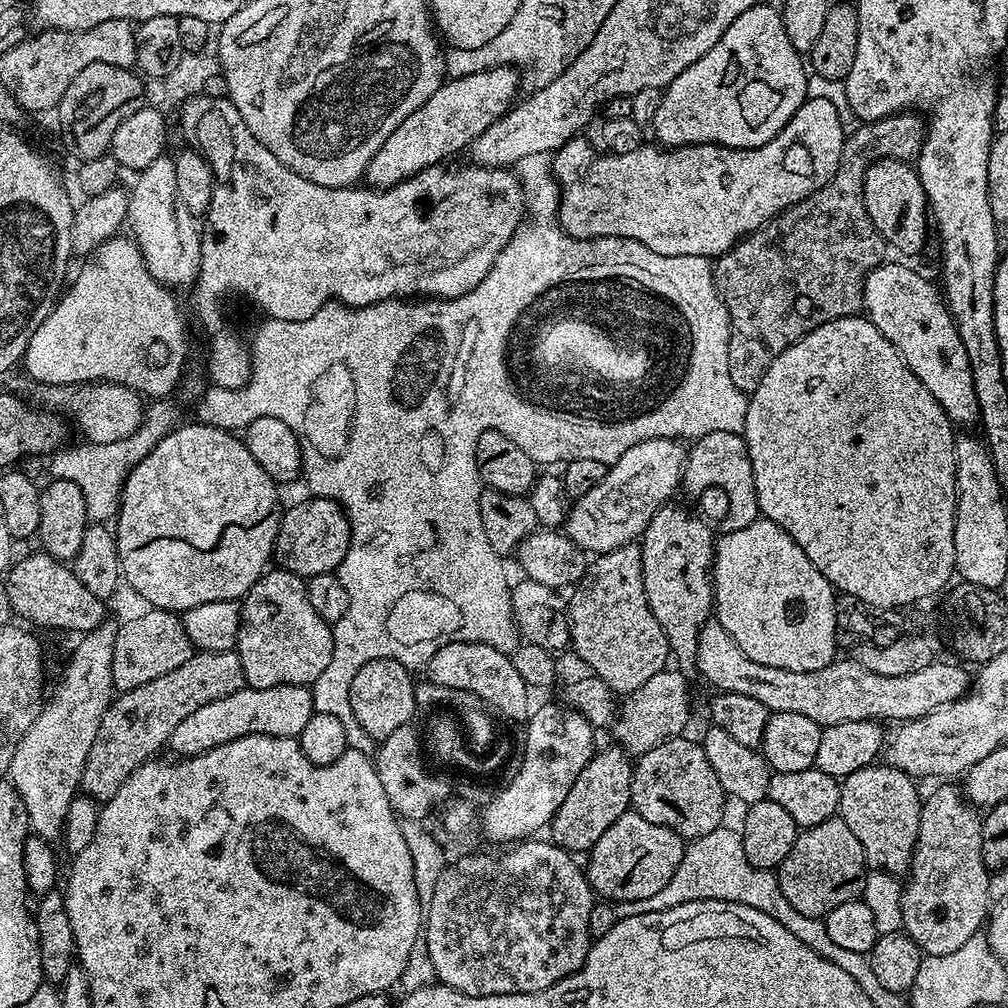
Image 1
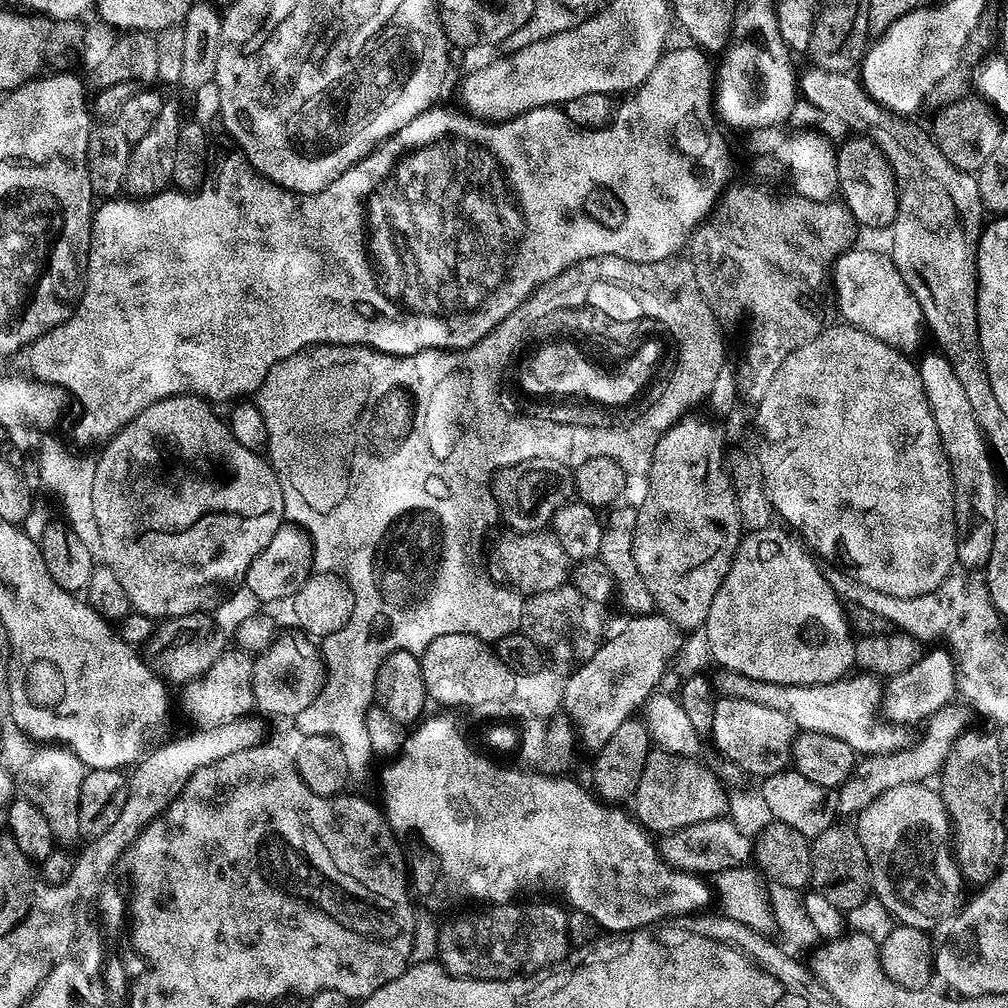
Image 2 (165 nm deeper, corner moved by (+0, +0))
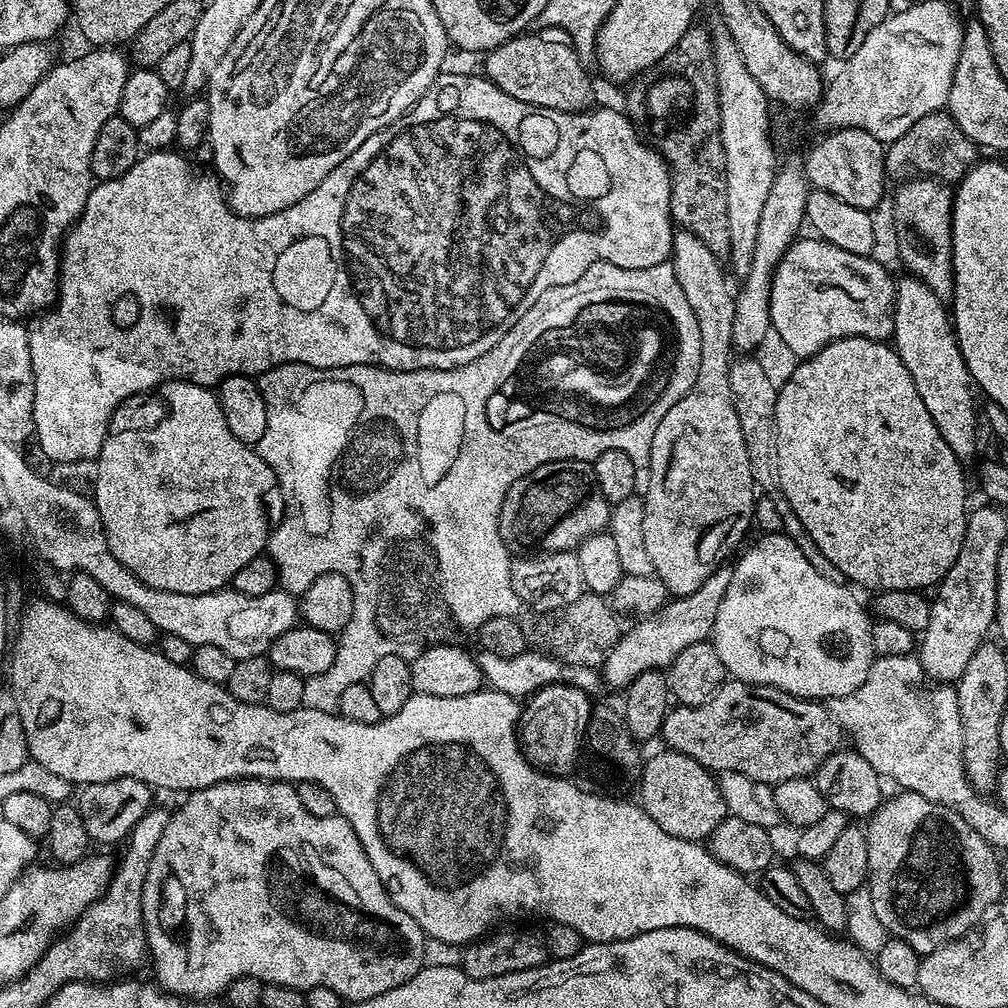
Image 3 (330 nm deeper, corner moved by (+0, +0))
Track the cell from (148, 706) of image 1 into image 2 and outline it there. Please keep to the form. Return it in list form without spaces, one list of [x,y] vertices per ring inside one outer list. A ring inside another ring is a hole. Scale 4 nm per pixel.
[[[225,650],[198,678],[189,680],[179,689],[180,708],[193,720],[196,726],[222,724],[225,720],[236,720],[239,716],[249,715],[256,708],[254,682],[252,681],[253,657],[239,650]]]

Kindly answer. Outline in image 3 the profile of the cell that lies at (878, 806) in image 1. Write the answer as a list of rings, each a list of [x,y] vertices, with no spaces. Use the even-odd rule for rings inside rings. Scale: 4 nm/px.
[[[907,790],[899,793],[893,800],[885,799],[881,803],[880,808],[876,811],[866,824],[868,834],[868,878],[866,885],[869,890],[870,898],[873,899],[874,911],[878,916],[882,926],[888,931],[889,937],[896,937],[904,943],[908,943],[914,951],[919,948],[930,948],[932,944],[936,944],[936,940],[941,940],[943,944],[955,941],[968,927],[972,924],[972,916],[980,916],[988,908],[988,903],[999,901],[1005,895],[1004,892],[1004,876],[1000,873],[1000,860],[997,849],[986,842],[986,838],[982,838],[982,834],[978,834],[978,830],[974,830],[968,825],[963,818],[957,814],[953,808],[948,808],[944,804],[938,802],[930,802],[926,798],[922,798],[917,792]]]

